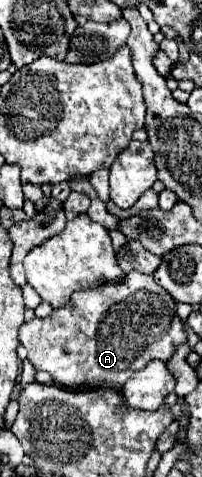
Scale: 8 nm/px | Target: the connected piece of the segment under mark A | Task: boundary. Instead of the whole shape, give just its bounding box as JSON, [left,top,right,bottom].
[20,273,186,389]

